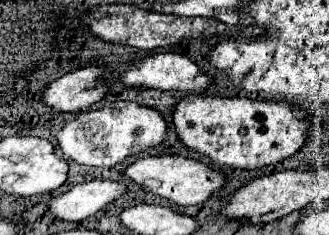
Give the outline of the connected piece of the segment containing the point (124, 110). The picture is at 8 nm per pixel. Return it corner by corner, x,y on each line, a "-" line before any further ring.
108,101
104,109
80,113
74,121
66,123
58,133
58,143
62,153
80,165
114,167
130,155
140,155
142,151
162,145
166,133
168,123
156,109
132,101

